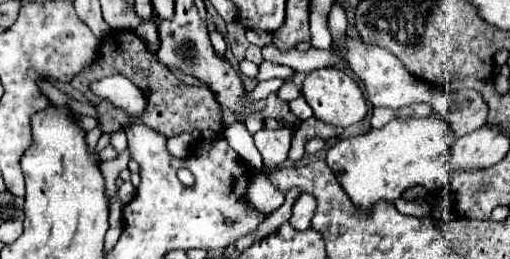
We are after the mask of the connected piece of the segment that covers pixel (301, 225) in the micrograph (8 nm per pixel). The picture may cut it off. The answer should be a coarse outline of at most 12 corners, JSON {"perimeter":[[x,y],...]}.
{"perimeter":[[302,194],[292,208],[288,222],[294,230],[310,228],[316,198]]}

